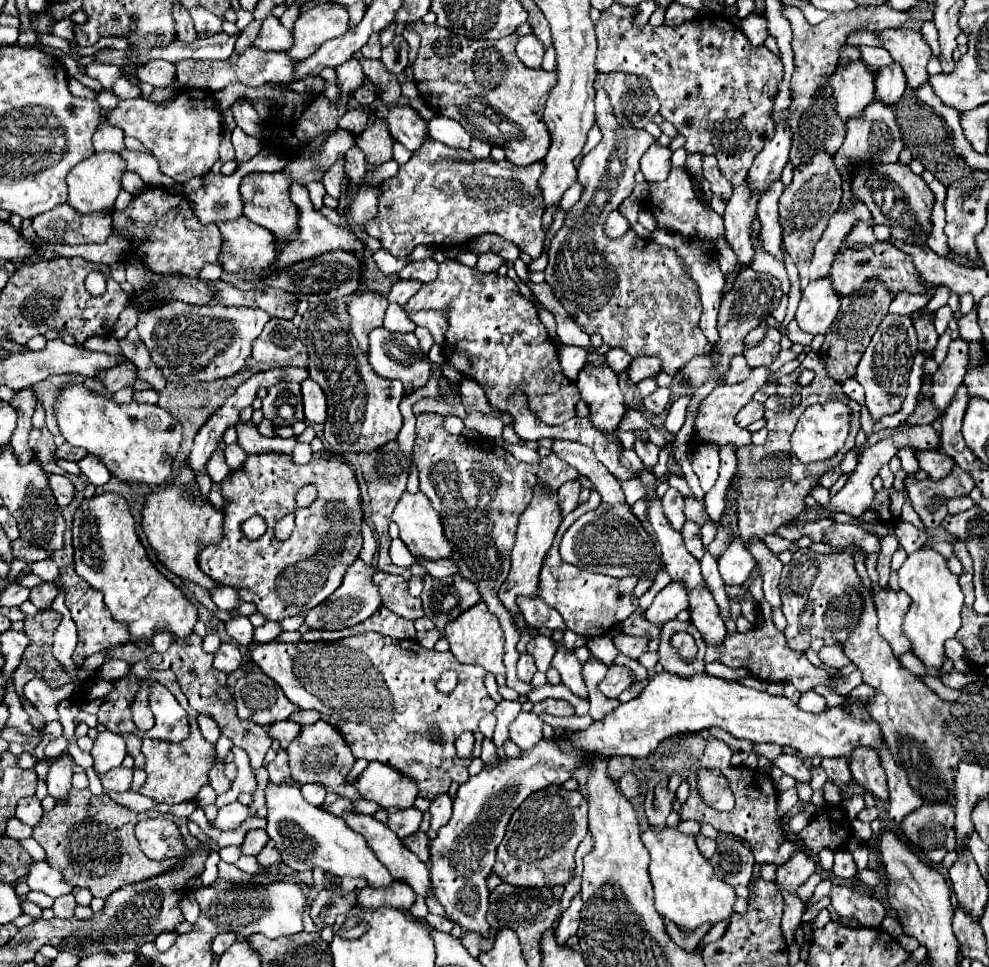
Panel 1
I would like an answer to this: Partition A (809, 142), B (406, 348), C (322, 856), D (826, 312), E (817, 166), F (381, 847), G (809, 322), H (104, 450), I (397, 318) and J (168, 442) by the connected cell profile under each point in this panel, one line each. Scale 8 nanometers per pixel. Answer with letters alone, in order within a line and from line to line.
A
B
C
D G
E
F
H J
I

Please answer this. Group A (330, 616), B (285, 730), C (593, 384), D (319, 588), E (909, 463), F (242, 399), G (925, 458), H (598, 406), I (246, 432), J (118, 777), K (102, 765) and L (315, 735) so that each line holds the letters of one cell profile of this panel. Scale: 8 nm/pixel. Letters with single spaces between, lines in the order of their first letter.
A
B
C H
D
E
F
G
I
J
K
L

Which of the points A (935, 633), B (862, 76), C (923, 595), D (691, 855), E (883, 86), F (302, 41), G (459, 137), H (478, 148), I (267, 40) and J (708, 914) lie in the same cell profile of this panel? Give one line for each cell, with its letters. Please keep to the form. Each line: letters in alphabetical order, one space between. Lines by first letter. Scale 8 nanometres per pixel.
A C
B
D J
E
F
G
H
I

